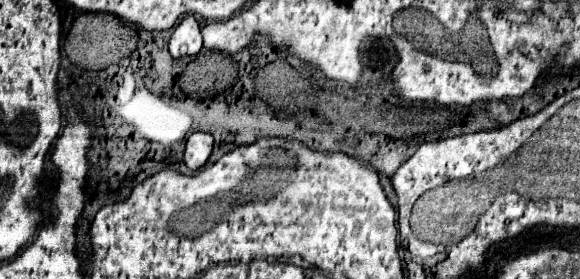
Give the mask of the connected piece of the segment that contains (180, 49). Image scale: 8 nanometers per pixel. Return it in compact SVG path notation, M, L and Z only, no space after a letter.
M186 16L174 30L172 38L170 38L170 54L174 58L182 58L182 56L194 56L200 52L202 48L202 34L200 34L200 26L194 20L194 16Z

